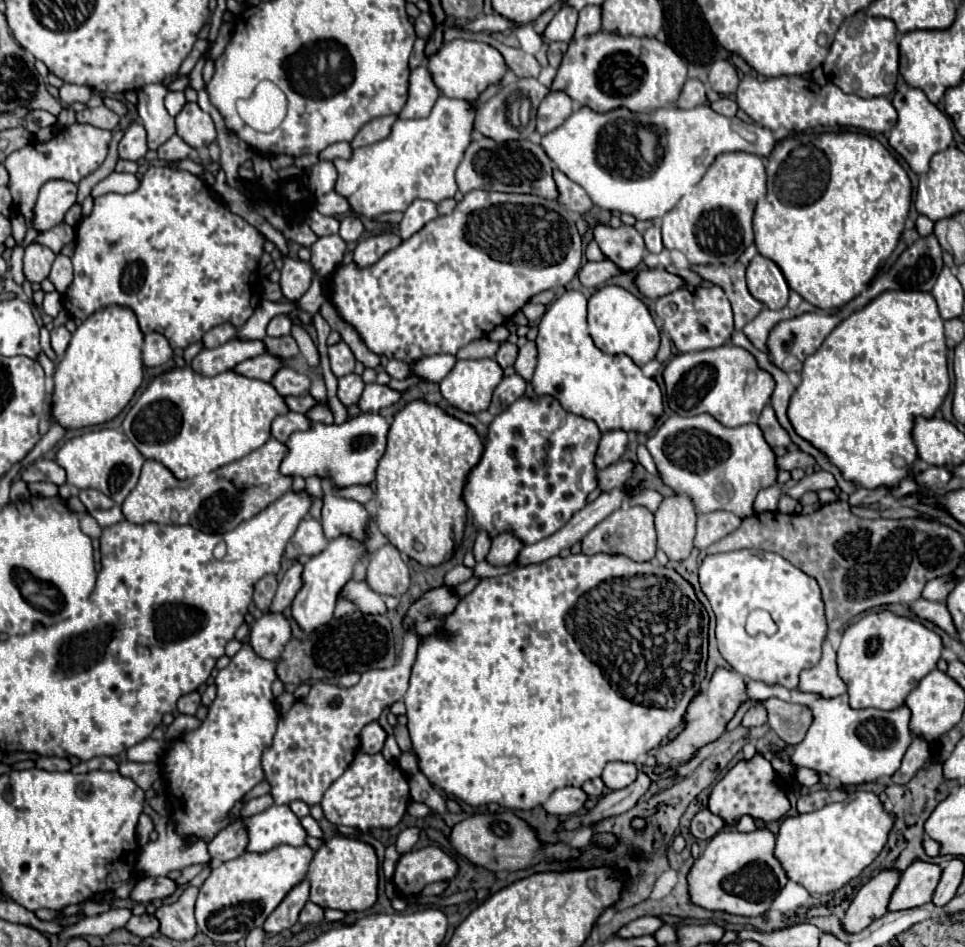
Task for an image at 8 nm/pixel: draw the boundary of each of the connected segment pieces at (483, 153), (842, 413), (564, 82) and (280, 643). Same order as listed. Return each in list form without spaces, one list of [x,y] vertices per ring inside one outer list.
[[[477,137],[465,151],[465,157],[455,173],[457,187],[461,193],[469,193],[473,189],[487,191],[503,191],[503,193],[533,193],[539,197],[557,199],[557,187],[551,177],[553,163],[541,145],[531,141],[507,141],[495,143],[487,137]]]
[[[885,291],[843,319],[821,349],[805,359],[801,383],[789,401],[787,417],[795,433],[825,453],[845,481],[865,489],[885,487],[895,491],[905,479],[915,477],[915,461],[919,459],[911,435],[915,417],[931,419],[949,393],[949,385],[943,319],[933,295],[923,291]]]
[[[599,31],[593,37],[571,41],[551,87],[565,91],[571,99],[589,105],[593,111],[611,111],[617,107],[649,111],[673,105],[685,81],[687,65],[669,45],[649,37],[635,39]]]
[[[267,611],[251,627],[251,647],[265,659],[277,659],[291,639],[291,621],[283,613]]]

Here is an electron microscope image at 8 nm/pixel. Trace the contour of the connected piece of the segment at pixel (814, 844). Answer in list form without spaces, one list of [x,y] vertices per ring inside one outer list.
[[[855,791],[855,793],[849,793],[847,799],[841,803],[825,805],[823,809],[817,809],[813,813],[787,817],[781,823],[781,829],[777,835],[775,857],[783,863],[787,877],[803,885],[809,893],[833,893],[833,891],[839,891],[843,885],[847,885],[851,879],[859,877],[861,871],[877,859],[877,855],[887,843],[893,823],[895,823],[895,817],[885,811],[883,803],[875,793]]]

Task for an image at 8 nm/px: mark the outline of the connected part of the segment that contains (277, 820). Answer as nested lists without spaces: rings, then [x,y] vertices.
[[[271,805],[269,809],[243,817],[243,827],[249,835],[245,851],[267,853],[279,845],[305,845],[305,829],[299,823],[299,817],[289,809],[289,805]]]

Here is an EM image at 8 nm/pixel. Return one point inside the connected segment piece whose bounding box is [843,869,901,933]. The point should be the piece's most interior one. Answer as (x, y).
(871, 902)

